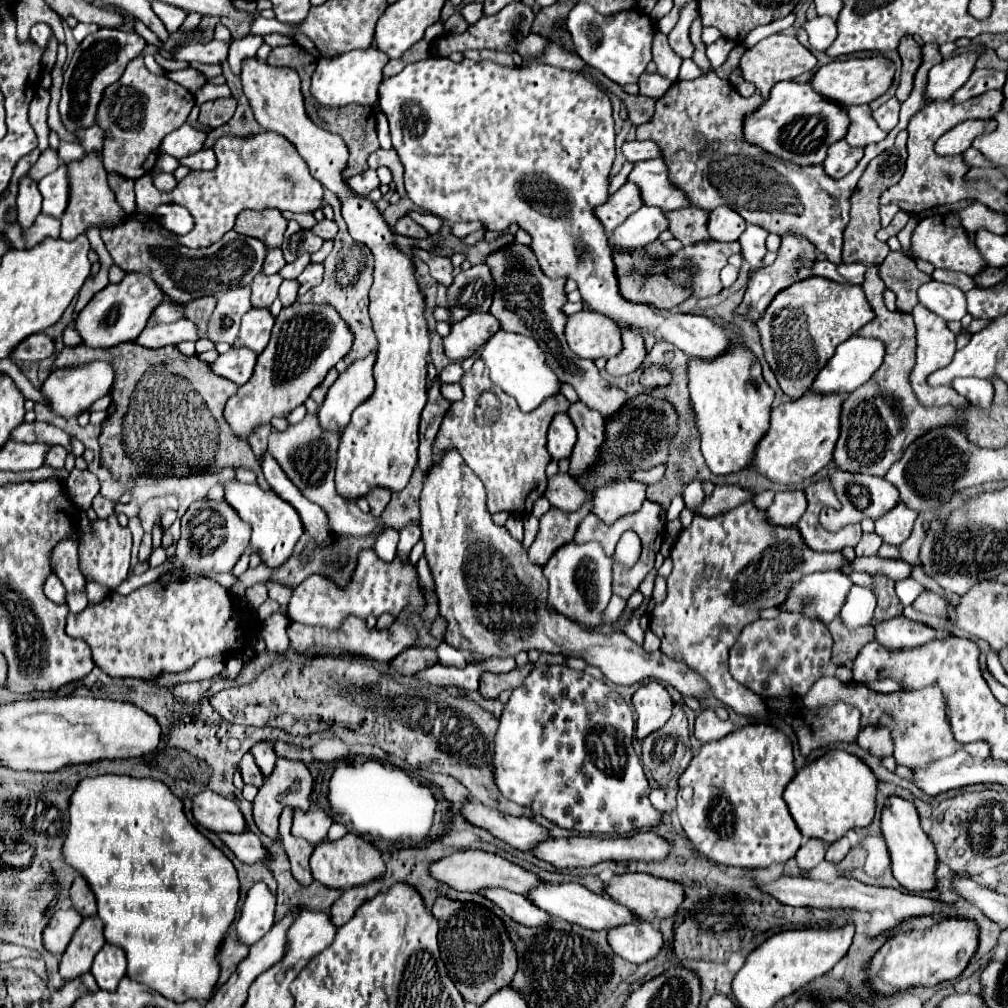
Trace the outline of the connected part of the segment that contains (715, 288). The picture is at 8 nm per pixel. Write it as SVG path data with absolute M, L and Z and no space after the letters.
M708 241L708 243L694 243L692 247L682 247L680 251L676 251L668 263L668 279L672 279L672 283L680 285L680 287L688 287L692 291L694 297L712 297L718 295L722 291L722 283L720 283L720 271L722 267L728 263L728 257L740 253L740 243L732 241L732 243L720 243L720 241Z

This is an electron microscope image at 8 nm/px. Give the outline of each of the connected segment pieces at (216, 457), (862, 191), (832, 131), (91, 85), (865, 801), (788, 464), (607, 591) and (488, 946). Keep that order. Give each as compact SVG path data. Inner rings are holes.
M134 341L120 343L110 349L90 349L84 343L76 347L64 347L54 357L54 367L76 367L86 365L92 361L106 361L114 367L116 379L110 389L112 403L116 411L108 415L102 423L100 433L100 463L112 473L118 481L128 481L136 477L190 477L190 475L204 475L204 473L218 473L224 467L244 467L258 475L258 485L262 489L268 489L268 483L264 479L264 473L260 471L260 459L252 453L248 447L248 441L238 439L228 423L222 417L226 399L232 397L238 387L236 383L228 383L228 379L220 379L220 375L212 375L210 363L198 359L196 355L184 357L176 346L166 346L158 349L142 347ZM168 437L168 443L172 439L172 449L176 453L164 453L164 439Z
M900 131L900 135L896 137L896 143L892 149L882 151L876 159L872 159L872 163L866 167L866 171L862 173L856 191L852 193L852 209L850 209L850 223L844 231L844 249L842 249L842 261L844 263L882 263L886 259L886 255L890 253L888 243L878 241L874 235L880 229L880 215L878 215L878 199L882 195L884 189L892 187L894 183L900 181L902 173L904 173L904 165L906 165L906 139L908 133Z
M780 81L772 87L768 99L762 101L760 107L748 119L744 119L744 139L748 143L756 143L764 151L794 161L796 165L822 165L826 159L826 151L832 143L842 139L848 129L848 115L844 107L824 99L818 95L810 83L794 83Z
M100 27L96 33L88 35L72 55L68 67L64 69L64 85L60 99L60 115L66 129L72 133L78 127L94 125L96 107L102 97L102 91L120 79L126 69L126 63L144 49L146 39L136 31L112 31L108 27Z
M832 749L798 769L784 791L784 801L802 835L832 843L854 827L870 825L876 809L876 783L872 769L860 757L842 749Z
M804 393L800 399L782 403L770 411L770 429L754 449L754 469L780 485L798 485L828 465L838 439L840 407L844 393Z
M568 543L568 547L560 547L560 551L556 551L556 555L552 555L552 559L548 559L548 563L544 565L544 575L550 581L548 607L582 625L602 623L600 615L612 595L612 561L604 555L598 543Z
M440 895L432 907L432 915L440 923L440 953L448 975L466 1001L482 1005L492 993L510 985L516 975L518 955L512 947L504 921L478 903L462 903Z

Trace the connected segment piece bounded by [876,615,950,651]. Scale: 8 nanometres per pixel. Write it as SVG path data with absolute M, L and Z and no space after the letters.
M898 615L896 619L888 619L888 621L876 625L876 641L882 647L892 649L892 651L910 649L910 647L922 645L930 639L942 639L948 633L950 631L946 631L946 629L932 629L932 627L912 621L904 615Z

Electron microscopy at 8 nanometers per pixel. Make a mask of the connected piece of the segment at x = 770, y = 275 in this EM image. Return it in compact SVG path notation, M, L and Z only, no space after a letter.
M782 235L782 245L780 245L780 251L778 251L778 259L770 267L764 267L764 269L756 271L750 277L748 287L746 287L746 295L744 295L742 305L738 307L738 313L748 315L748 317L752 317L756 321L778 291L782 291L784 287L790 287L792 283L802 281L802 279L812 275L810 267L812 267L814 261L816 261L816 247L810 241L806 241L804 237Z

